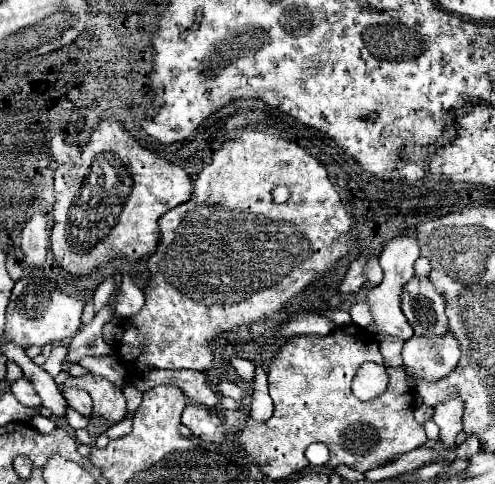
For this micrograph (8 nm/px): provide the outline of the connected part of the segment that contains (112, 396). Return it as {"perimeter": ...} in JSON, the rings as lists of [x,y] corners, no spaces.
{"perimeter":[[[83,374],[77,378],[69,378],[67,384],[89,392],[89,396],[93,398],[91,420],[121,422],[125,418],[125,406],[121,406],[121,388],[113,382],[99,376]]]}

